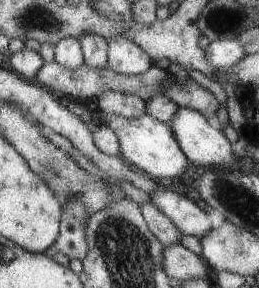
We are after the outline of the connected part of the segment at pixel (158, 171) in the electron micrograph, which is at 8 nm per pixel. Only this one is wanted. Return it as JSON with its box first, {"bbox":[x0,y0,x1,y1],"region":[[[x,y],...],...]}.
{"bbox":[97,112,189,177],"region":[[[98,112],[97,119],[99,125],[105,125],[113,130],[117,136],[121,157],[131,166],[142,169],[152,177],[177,177],[183,169],[189,168],[188,159],[182,154],[177,141],[173,137],[172,131],[164,123],[157,121],[145,113],[136,118],[126,118],[113,114]]]}

